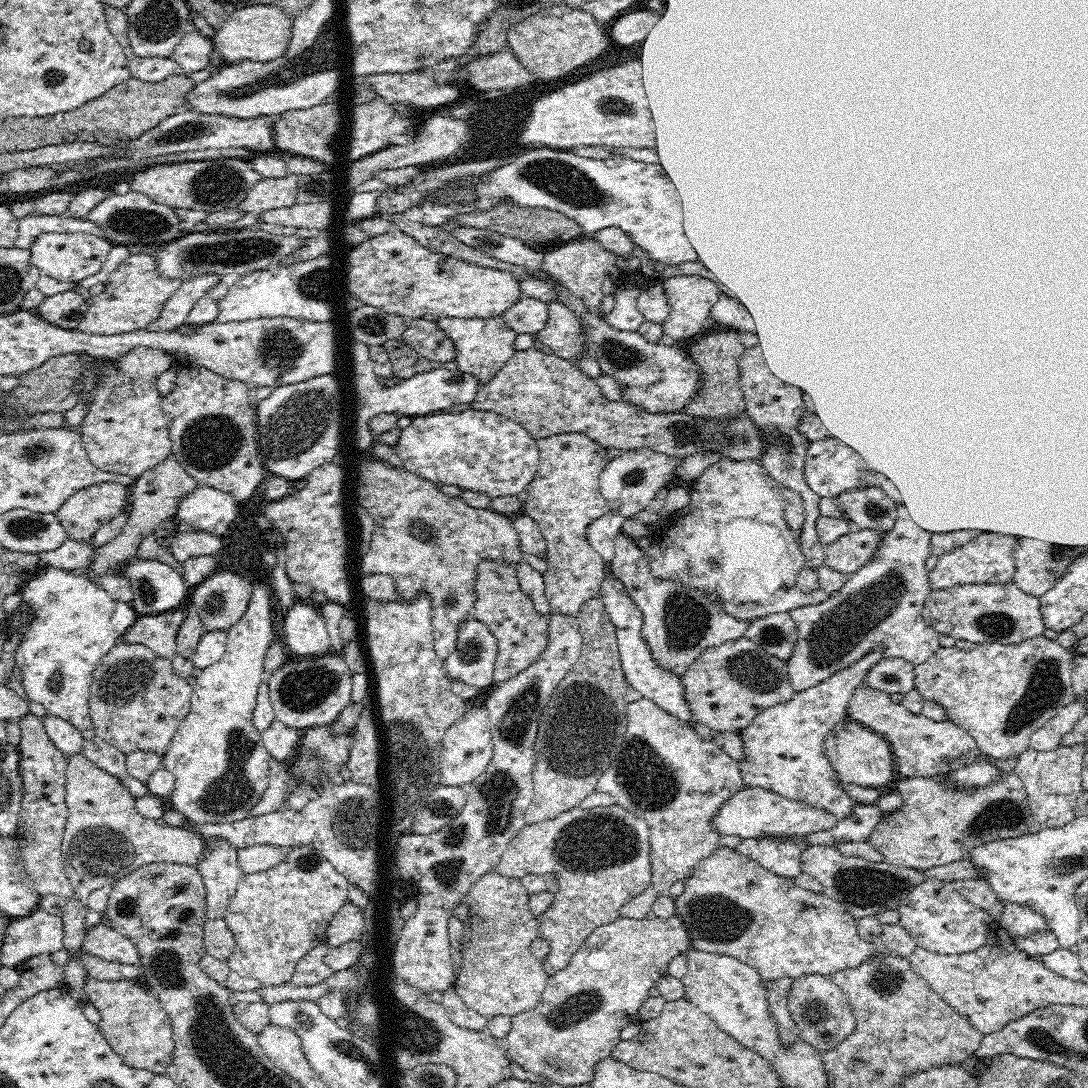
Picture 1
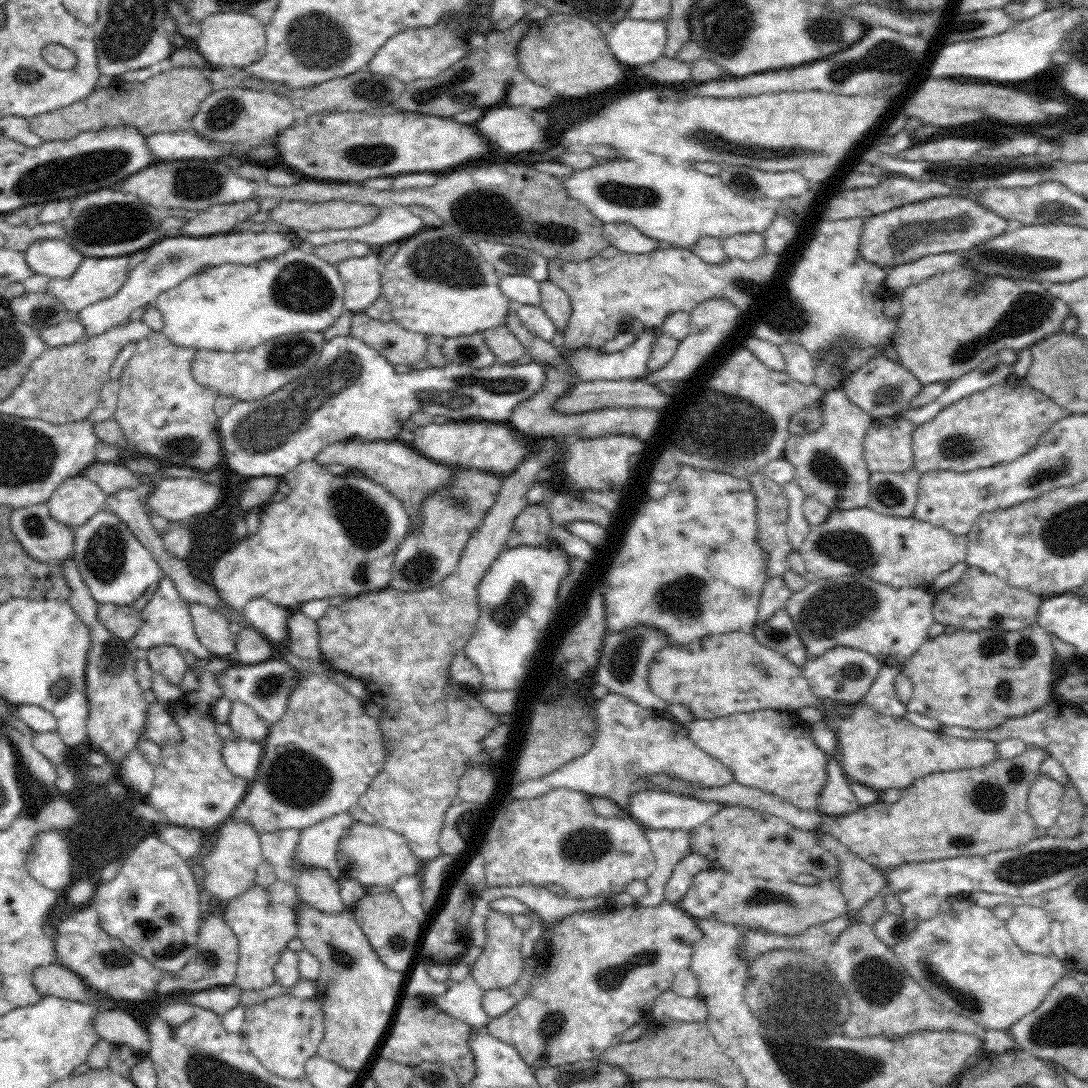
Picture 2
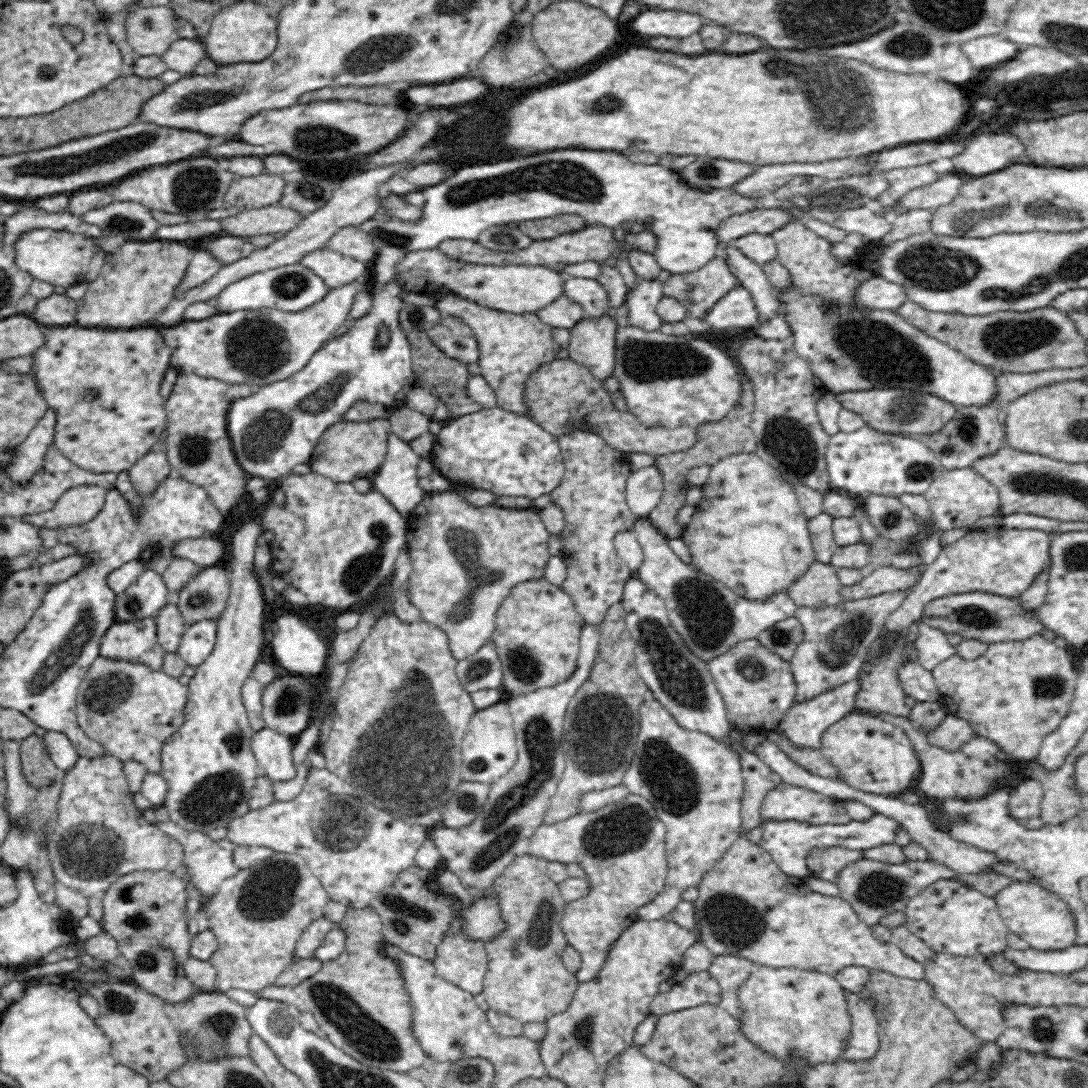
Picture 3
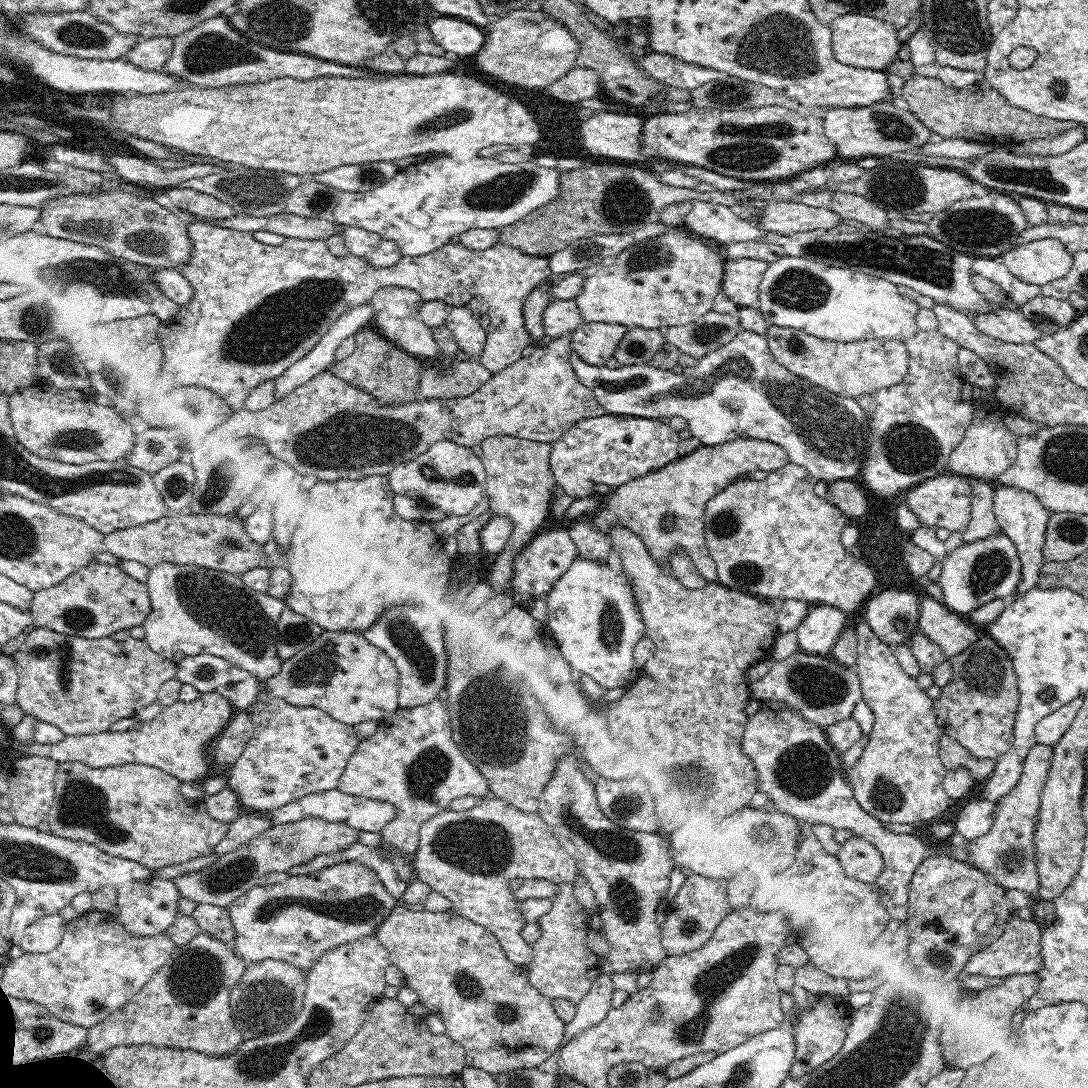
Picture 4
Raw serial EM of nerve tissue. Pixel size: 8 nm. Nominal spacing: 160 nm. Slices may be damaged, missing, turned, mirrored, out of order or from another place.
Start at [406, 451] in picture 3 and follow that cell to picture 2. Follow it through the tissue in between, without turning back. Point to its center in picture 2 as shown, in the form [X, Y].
[354, 391]

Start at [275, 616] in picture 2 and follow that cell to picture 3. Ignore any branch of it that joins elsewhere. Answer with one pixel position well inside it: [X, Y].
[300, 650]

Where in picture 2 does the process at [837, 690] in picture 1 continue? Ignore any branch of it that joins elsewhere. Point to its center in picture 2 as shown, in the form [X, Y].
[772, 751]

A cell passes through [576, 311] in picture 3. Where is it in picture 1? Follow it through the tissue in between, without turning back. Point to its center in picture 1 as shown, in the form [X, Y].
[530, 316]

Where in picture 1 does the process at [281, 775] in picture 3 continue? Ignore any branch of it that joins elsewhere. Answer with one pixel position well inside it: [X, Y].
[282, 742]

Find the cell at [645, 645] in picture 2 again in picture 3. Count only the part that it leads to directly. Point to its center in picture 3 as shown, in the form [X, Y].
[711, 618]

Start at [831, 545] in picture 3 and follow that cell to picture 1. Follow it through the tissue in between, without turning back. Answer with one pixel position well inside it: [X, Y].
[772, 386]

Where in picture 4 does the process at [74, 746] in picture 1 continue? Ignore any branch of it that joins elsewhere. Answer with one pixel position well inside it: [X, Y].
[1051, 729]

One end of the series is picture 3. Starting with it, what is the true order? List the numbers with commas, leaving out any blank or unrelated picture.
3, 1, 4, 2

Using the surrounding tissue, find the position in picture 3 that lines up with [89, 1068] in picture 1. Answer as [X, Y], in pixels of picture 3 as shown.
[76, 1069]

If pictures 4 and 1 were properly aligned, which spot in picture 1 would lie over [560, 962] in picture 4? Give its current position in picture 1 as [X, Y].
[498, 968]

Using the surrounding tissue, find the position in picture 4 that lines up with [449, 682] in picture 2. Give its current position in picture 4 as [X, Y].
[668, 673]

